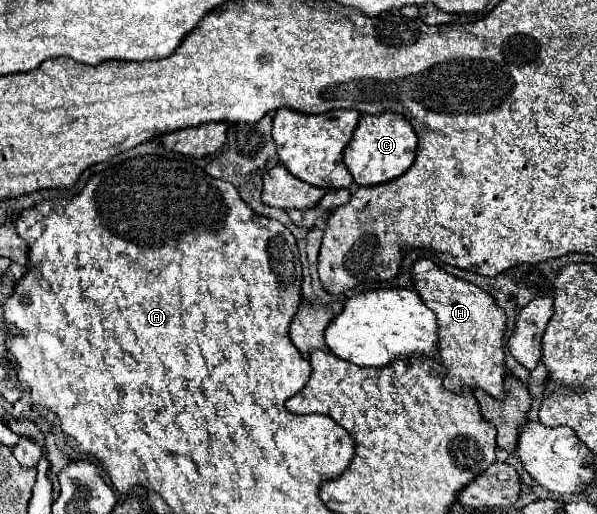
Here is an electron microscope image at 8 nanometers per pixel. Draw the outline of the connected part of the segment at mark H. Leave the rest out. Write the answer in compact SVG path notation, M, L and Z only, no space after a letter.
M418 260L412 268L412 276L416 292L420 294L424 304L434 310L438 318L440 356L442 364L448 370L444 386L452 392L458 392L464 386L472 390L482 388L492 398L504 400L504 378L508 374L506 354L502 348L502 338L508 320L504 310L496 306L496 300L488 292L444 272L432 260Z

